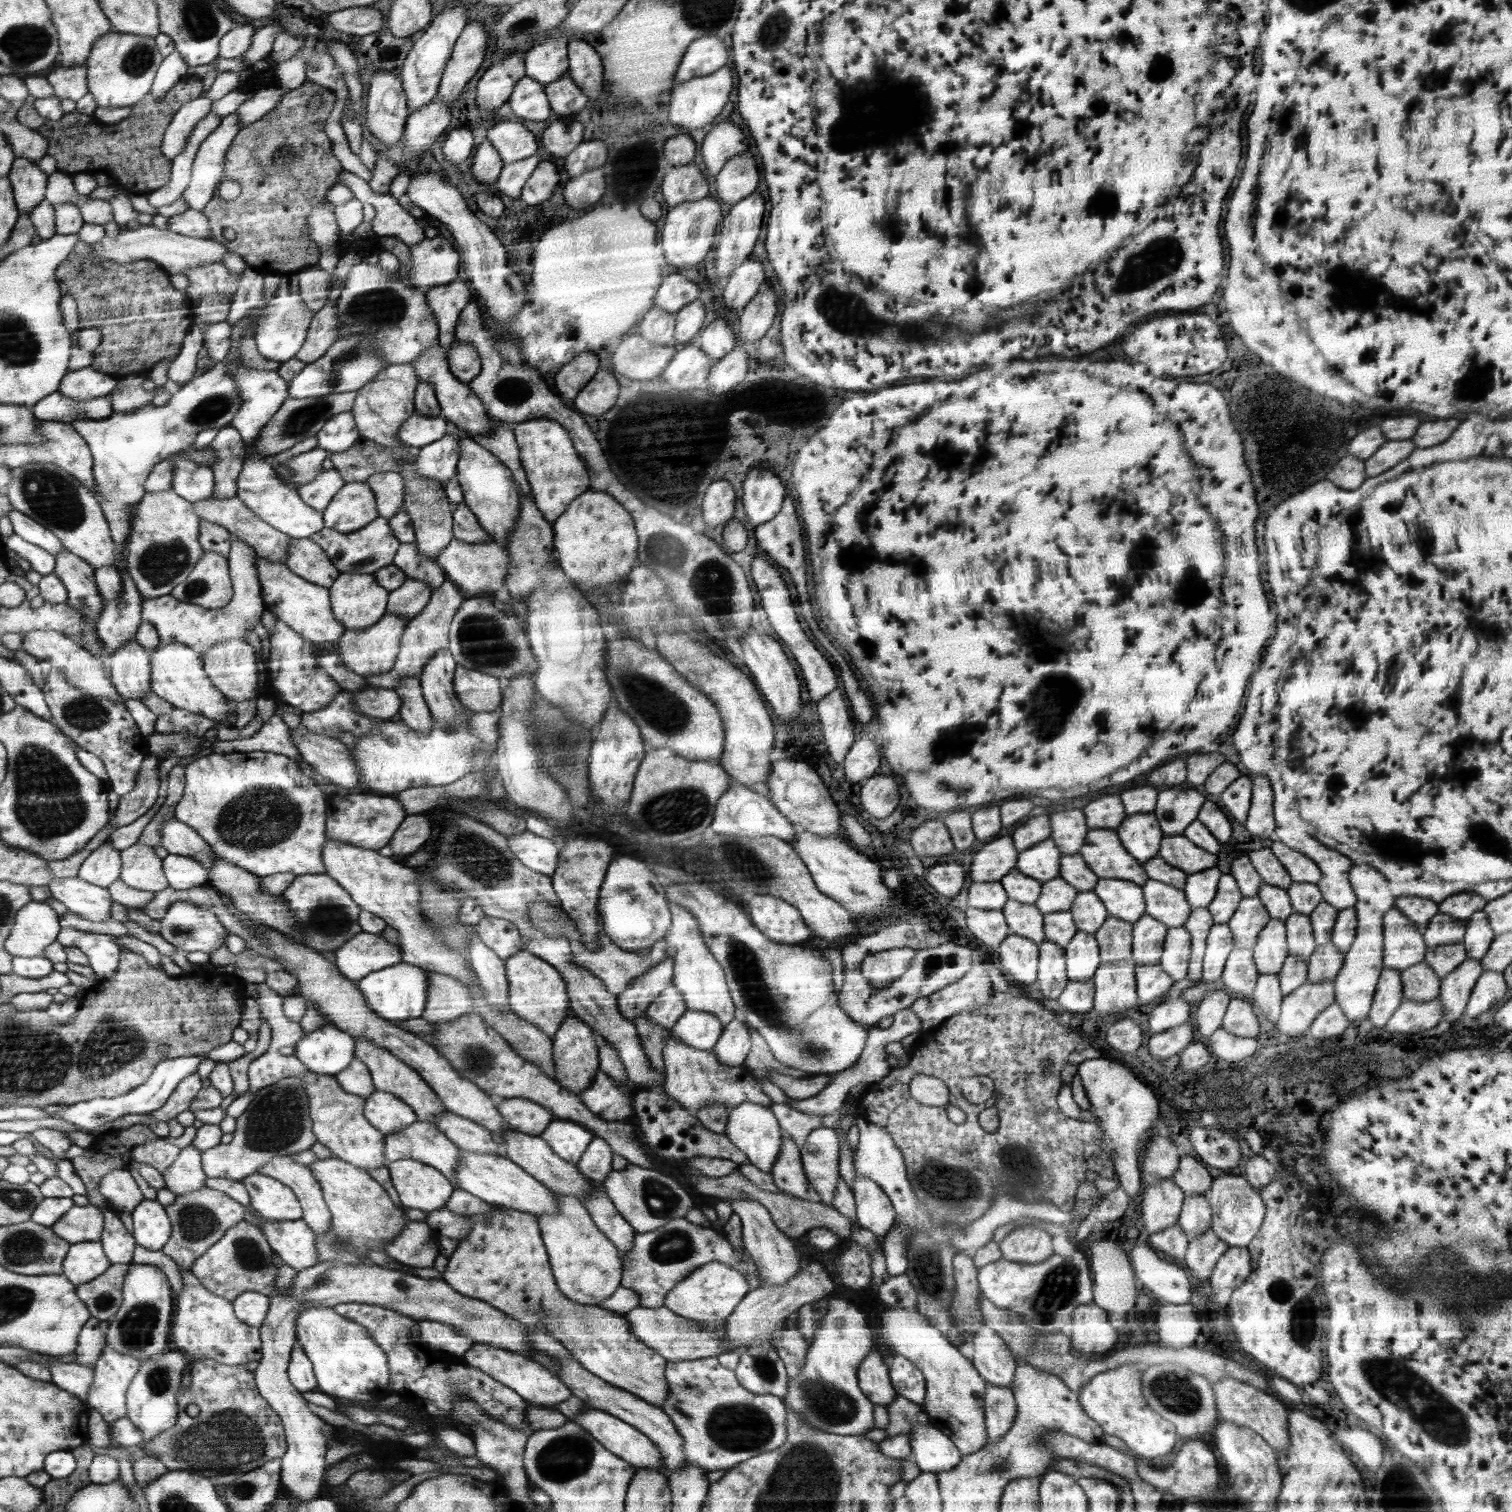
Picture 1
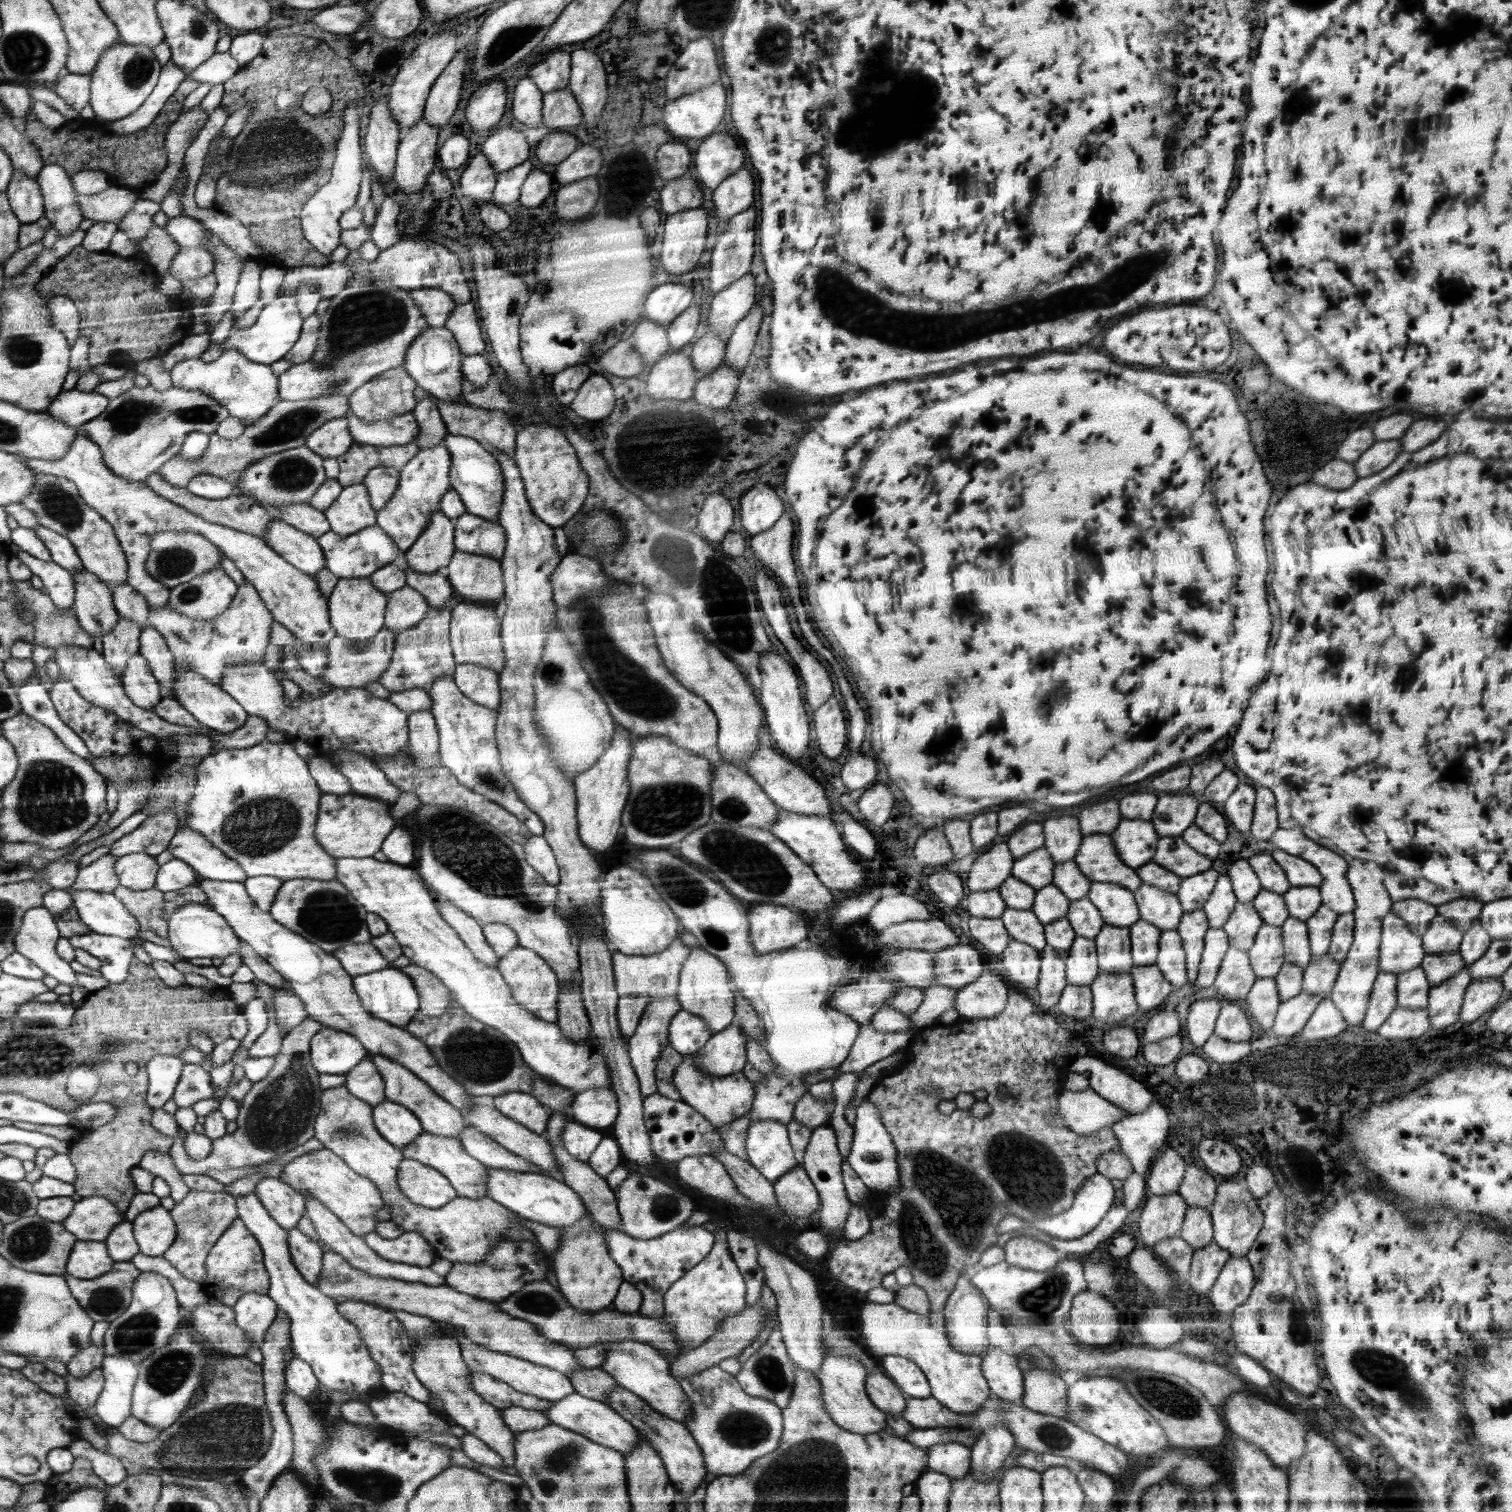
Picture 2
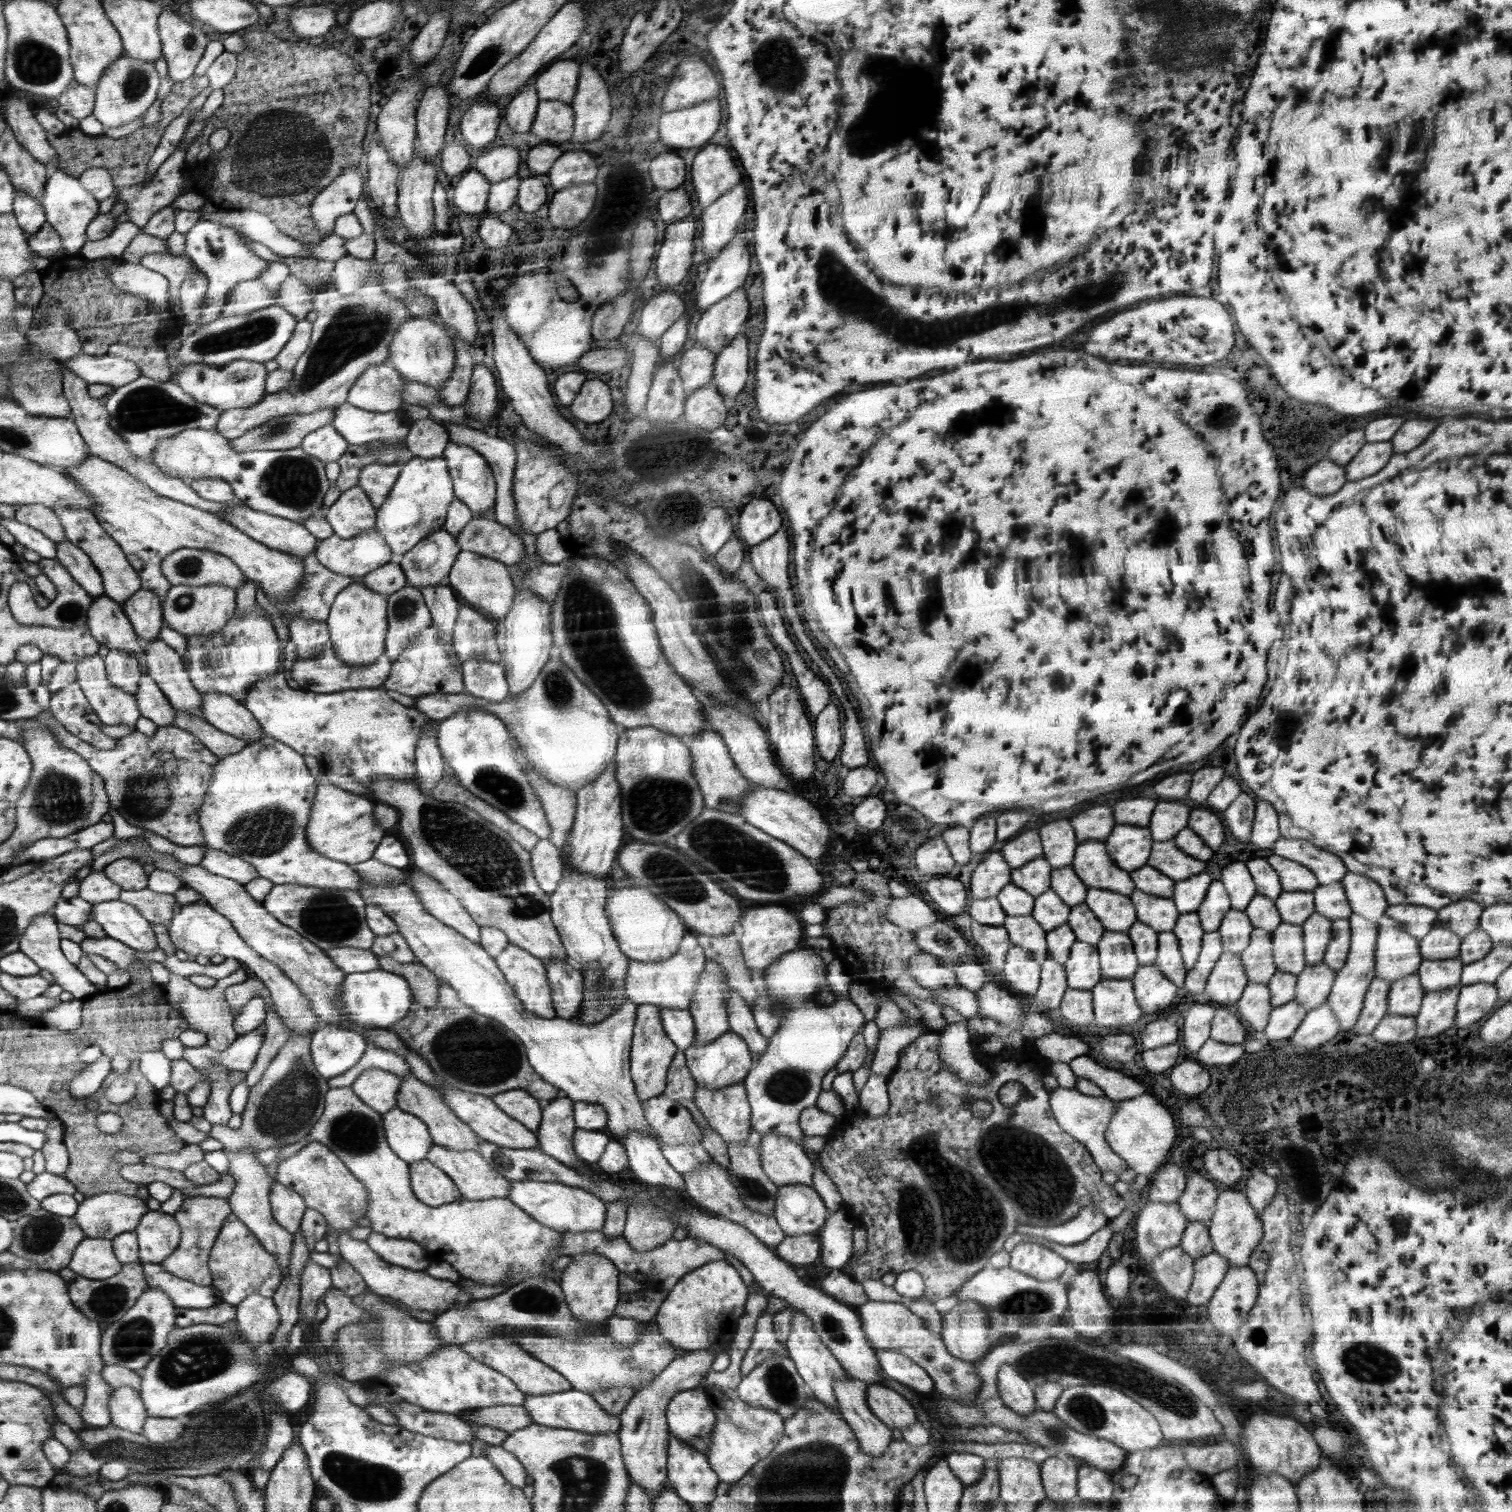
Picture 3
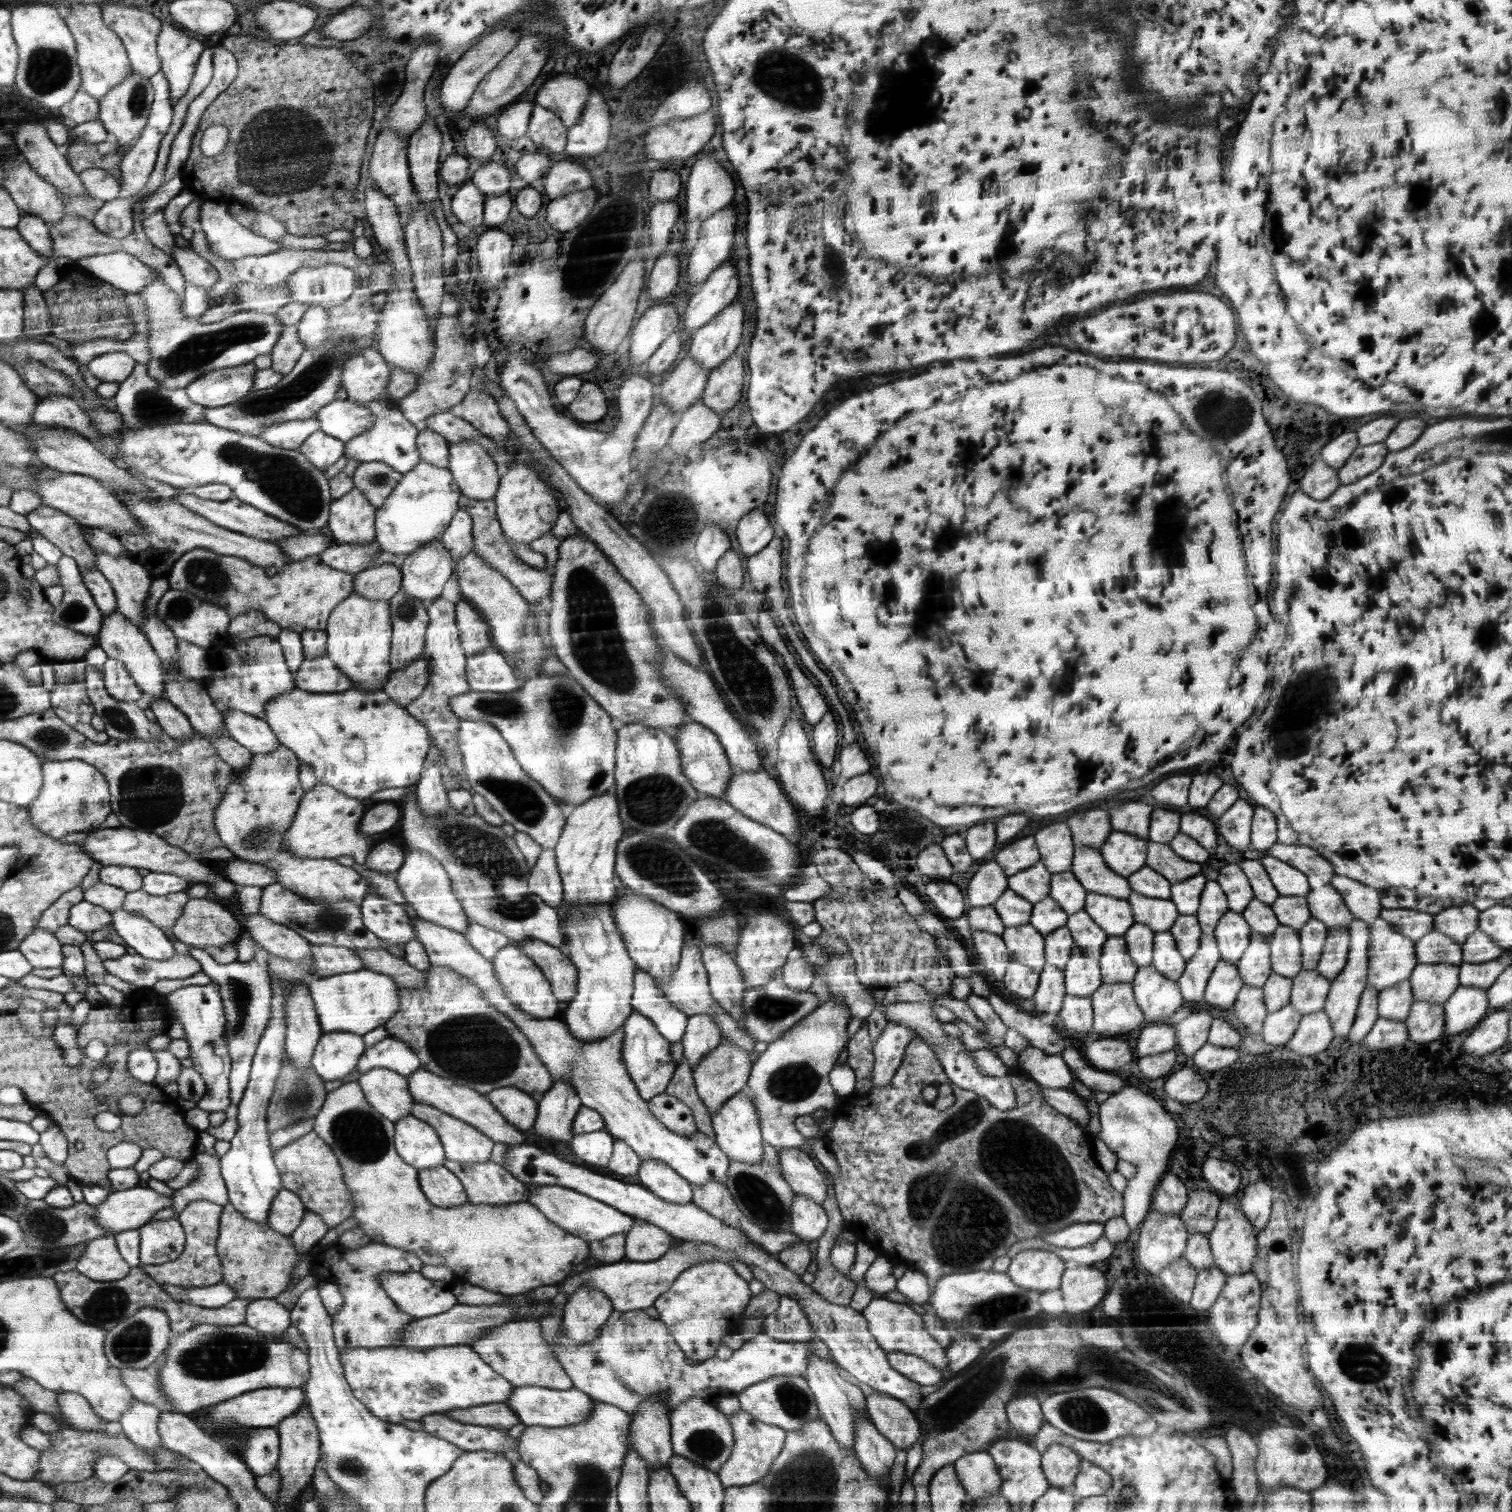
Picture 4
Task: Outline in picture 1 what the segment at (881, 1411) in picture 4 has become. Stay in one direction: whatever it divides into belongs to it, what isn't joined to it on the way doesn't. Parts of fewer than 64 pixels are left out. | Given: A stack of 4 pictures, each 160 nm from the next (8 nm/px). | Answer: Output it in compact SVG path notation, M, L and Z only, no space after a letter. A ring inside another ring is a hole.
M878 1350L862 1360L857 1370L858 1384L864 1396L874 1404L888 1406L896 1398L896 1388L892 1388L888 1378L888 1366Z

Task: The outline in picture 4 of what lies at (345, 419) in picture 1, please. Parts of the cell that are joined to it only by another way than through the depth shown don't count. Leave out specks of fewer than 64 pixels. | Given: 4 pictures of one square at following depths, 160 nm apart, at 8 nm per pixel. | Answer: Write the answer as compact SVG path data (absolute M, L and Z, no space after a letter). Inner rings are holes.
M320 430L312 434L306 442L298 448L316 468L321 471L334 464L339 458L346 455L346 443L335 436Z

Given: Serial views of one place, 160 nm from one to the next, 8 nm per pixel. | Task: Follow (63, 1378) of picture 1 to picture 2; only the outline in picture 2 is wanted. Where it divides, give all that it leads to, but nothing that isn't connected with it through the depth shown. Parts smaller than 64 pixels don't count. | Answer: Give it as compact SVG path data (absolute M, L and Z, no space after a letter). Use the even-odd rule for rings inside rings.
M94 1369L84 1378L78 1378L70 1372L65 1377L69 1380L69 1395L73 1400L79 1403L85 1411L93 1408L103 1390L103 1384L106 1383L103 1369Z

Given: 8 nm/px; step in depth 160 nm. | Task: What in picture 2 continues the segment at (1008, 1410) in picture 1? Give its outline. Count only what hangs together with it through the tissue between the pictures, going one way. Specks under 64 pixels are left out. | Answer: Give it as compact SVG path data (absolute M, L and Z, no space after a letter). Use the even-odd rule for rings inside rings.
M992 1425L982 1430L979 1439L970 1447L976 1480L992 1482L1015 1446L1015 1437L1004 1425Z

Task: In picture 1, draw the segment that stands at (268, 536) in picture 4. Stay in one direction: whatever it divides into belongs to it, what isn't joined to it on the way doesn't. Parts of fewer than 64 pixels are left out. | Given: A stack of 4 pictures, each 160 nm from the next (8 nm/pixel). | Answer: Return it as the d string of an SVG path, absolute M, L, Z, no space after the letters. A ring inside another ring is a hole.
M291 537L288 545L288 557L284 561L292 572L304 577L304 580L315 582L331 588L340 575L339 569L327 556L326 550L316 541L308 538Z

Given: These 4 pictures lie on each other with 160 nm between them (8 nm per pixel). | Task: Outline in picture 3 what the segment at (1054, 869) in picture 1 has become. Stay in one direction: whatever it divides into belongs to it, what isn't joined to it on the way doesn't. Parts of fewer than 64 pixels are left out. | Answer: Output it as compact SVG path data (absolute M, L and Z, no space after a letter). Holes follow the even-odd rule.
M1043 857L1023 864L1011 871L1011 882L1019 885L1032 896L1040 896L1050 889L1053 868Z

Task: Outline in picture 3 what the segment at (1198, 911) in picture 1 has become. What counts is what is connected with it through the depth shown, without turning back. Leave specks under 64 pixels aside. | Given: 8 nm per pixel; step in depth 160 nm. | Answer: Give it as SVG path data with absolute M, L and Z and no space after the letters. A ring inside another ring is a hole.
M1195 912L1179 915L1171 931L1177 936L1186 970L1192 970L1198 960L1205 934L1199 916Z

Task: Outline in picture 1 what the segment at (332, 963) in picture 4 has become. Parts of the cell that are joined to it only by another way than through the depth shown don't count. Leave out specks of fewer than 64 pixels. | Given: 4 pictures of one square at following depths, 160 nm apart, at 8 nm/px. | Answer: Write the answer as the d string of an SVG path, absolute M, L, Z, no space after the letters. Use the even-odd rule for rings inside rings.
M362 932L347 940L334 952L337 969L348 979L359 981L372 971L403 962L403 953L397 944L390 944L382 934Z

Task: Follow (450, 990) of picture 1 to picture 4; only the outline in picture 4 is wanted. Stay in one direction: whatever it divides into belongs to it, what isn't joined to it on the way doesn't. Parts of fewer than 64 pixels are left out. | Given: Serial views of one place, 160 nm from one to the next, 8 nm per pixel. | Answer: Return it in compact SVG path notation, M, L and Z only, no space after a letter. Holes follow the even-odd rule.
M356 948L354 952L362 958L364 968L392 977L399 988L424 987L427 973L409 965L404 958L396 957L382 949Z

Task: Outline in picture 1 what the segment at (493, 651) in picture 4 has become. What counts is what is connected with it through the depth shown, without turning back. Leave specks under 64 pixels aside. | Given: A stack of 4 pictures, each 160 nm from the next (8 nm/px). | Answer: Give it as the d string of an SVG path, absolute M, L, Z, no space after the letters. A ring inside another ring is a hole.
M463 666L455 668L454 687L460 702L472 712L494 712L503 703L499 677Z

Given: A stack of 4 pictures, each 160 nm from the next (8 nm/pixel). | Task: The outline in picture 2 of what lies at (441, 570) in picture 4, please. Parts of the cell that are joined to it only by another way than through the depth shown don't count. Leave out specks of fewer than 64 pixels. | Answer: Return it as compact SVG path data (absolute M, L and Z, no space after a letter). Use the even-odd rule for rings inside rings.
M438 510L414 546L401 555L400 562L414 572L432 574L438 568L447 566L455 556L452 538L455 538L452 522L442 510Z

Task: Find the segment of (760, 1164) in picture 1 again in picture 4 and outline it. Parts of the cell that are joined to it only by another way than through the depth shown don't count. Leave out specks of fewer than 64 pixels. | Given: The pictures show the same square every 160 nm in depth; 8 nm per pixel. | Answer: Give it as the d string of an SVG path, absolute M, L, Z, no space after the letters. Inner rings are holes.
M780 1147L779 1163L780 1172L783 1173L786 1183L790 1185L796 1195L806 1196L806 1198L810 1198L810 1200L820 1205L825 1202L828 1188L824 1177L822 1177L816 1164L814 1164L814 1160L812 1160L811 1154L804 1152L802 1148L798 1147Z

